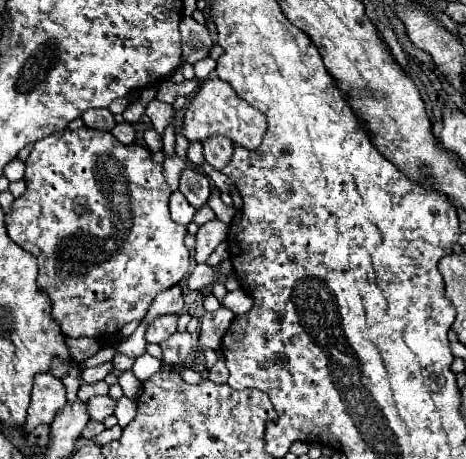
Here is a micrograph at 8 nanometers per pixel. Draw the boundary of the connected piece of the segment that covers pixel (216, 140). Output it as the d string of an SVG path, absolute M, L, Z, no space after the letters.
M213 136L203 142L203 154L209 166L215 170L223 170L225 164L229 164L233 154L233 142L225 136Z

